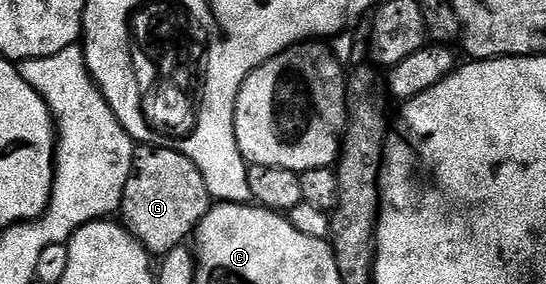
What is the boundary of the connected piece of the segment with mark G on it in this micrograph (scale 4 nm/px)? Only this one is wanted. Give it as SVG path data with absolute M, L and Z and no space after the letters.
M140 147L132 159L132 174L124 188L124 198L120 201L118 210L122 218L122 224L132 236L138 239L138 243L153 258L162 259L170 251L181 248L184 241L193 236L200 221L207 215L210 208L210 198L206 191L206 179L202 179L202 171L194 167L186 155L182 155L173 149L158 149L155 147Z

